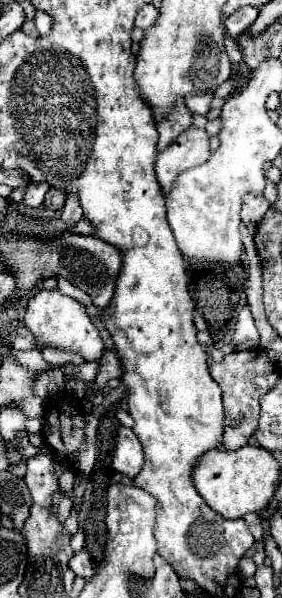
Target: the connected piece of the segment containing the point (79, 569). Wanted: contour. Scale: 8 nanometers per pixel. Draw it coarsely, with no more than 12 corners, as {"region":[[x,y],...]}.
{"region":[[87,550],[77,552],[69,560],[75,576],[91,580],[93,564]]}

